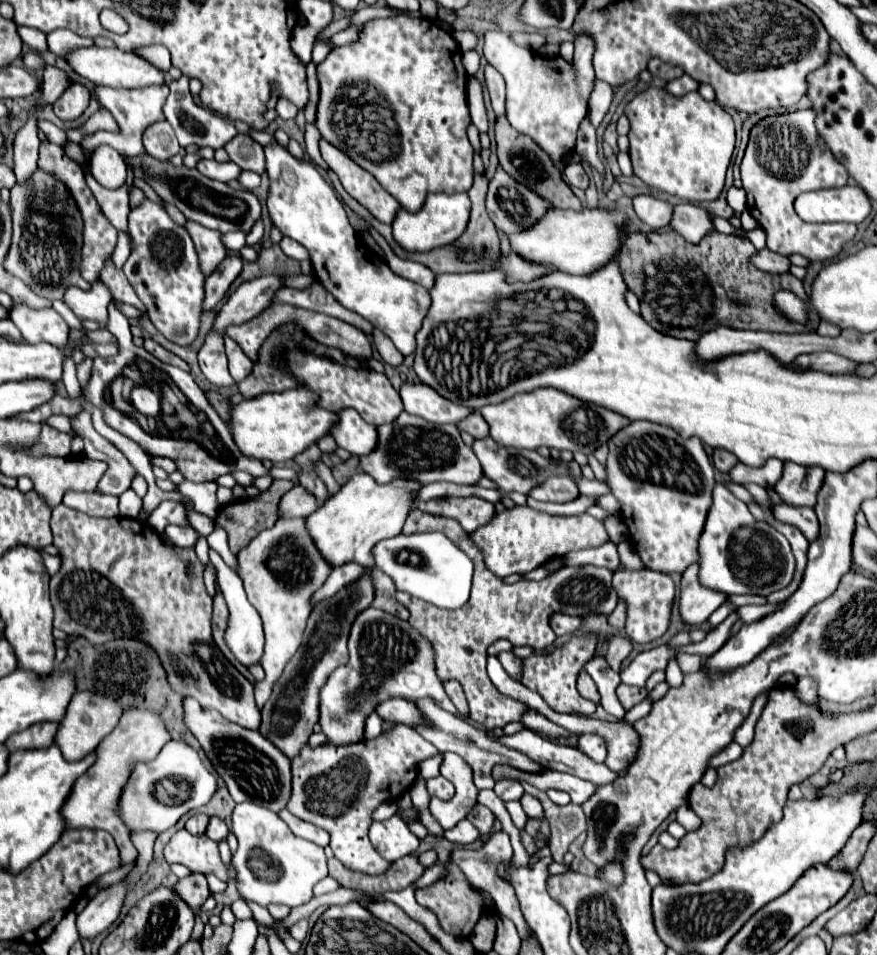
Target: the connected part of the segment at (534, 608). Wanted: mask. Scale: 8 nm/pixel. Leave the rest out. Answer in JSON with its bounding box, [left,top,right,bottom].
[397,509,617,731]

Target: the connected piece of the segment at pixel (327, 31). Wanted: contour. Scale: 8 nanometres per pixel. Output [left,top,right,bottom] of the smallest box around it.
[316,17,350,40]

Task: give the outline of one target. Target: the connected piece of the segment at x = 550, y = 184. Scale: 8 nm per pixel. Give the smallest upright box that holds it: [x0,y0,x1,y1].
[495,117,583,211]

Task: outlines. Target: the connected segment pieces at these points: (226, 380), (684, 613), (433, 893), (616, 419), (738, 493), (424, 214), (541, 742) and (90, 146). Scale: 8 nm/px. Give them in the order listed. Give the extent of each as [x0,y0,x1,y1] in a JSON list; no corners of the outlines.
[[199,331,235,387],[679,563,727,625],[417,863,485,939],[481,387,629,455],[725,483,755,503],[393,193,469,251],[489,729,617,785],[81,85,169,157]]

